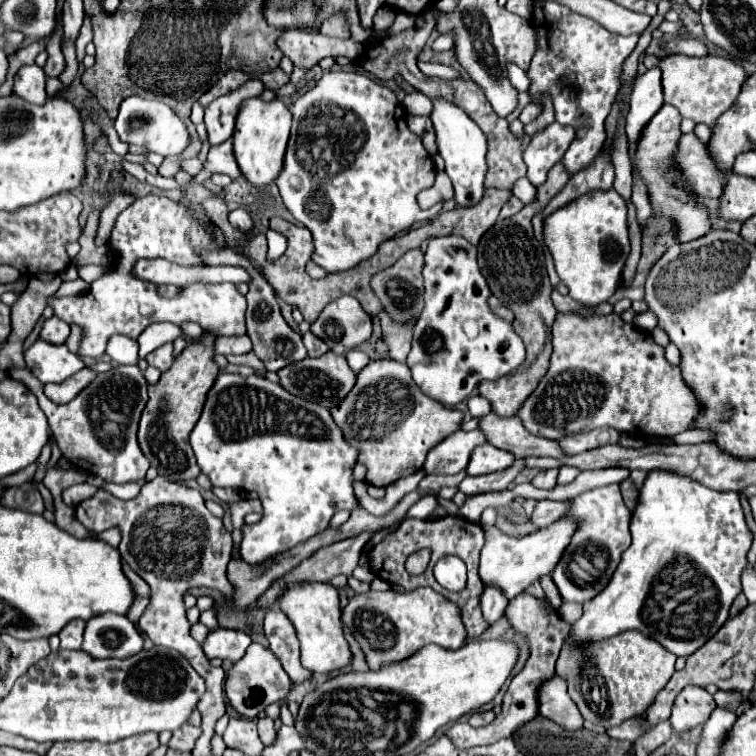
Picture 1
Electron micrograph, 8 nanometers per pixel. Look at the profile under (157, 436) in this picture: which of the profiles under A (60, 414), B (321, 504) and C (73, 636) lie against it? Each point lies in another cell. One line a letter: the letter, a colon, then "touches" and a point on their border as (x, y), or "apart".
A: touches (137, 429)
B: touches (197, 422)
C: apart

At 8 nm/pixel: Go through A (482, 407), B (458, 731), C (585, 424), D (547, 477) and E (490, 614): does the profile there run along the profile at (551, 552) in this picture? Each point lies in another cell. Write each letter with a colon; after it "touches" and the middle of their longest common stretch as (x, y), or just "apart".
A: apart
B: touches (517, 595)
C: apart
D: apart
E: touches (499, 589)

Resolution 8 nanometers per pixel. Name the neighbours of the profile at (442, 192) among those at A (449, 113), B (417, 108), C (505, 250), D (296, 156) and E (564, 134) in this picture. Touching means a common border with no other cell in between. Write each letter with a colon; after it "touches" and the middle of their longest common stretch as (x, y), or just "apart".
A: touches (451, 183)
B: apart
C: apart
D: touches (426, 189)
E: apart

